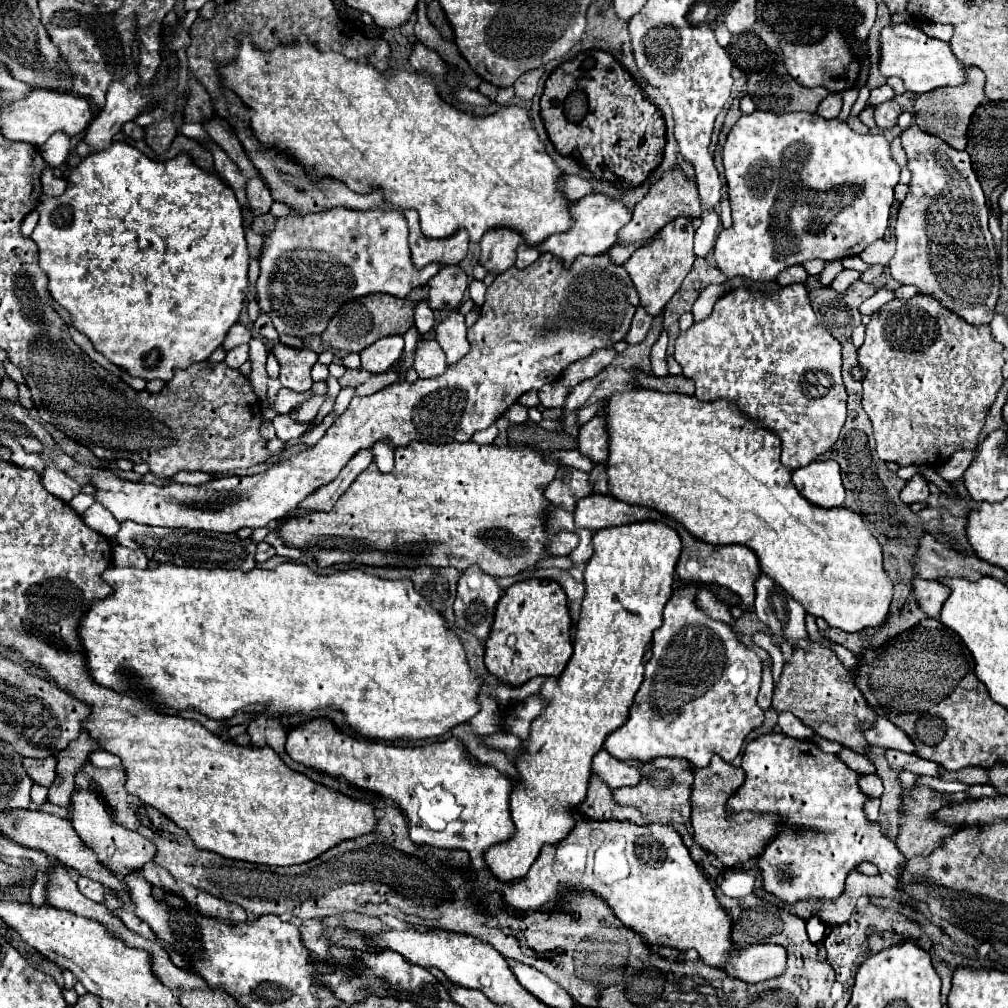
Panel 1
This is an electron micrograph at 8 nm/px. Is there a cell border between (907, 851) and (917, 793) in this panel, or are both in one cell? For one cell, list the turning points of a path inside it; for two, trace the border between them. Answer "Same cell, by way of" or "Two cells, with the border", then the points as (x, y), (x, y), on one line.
Same cell, by way of (922, 811)

